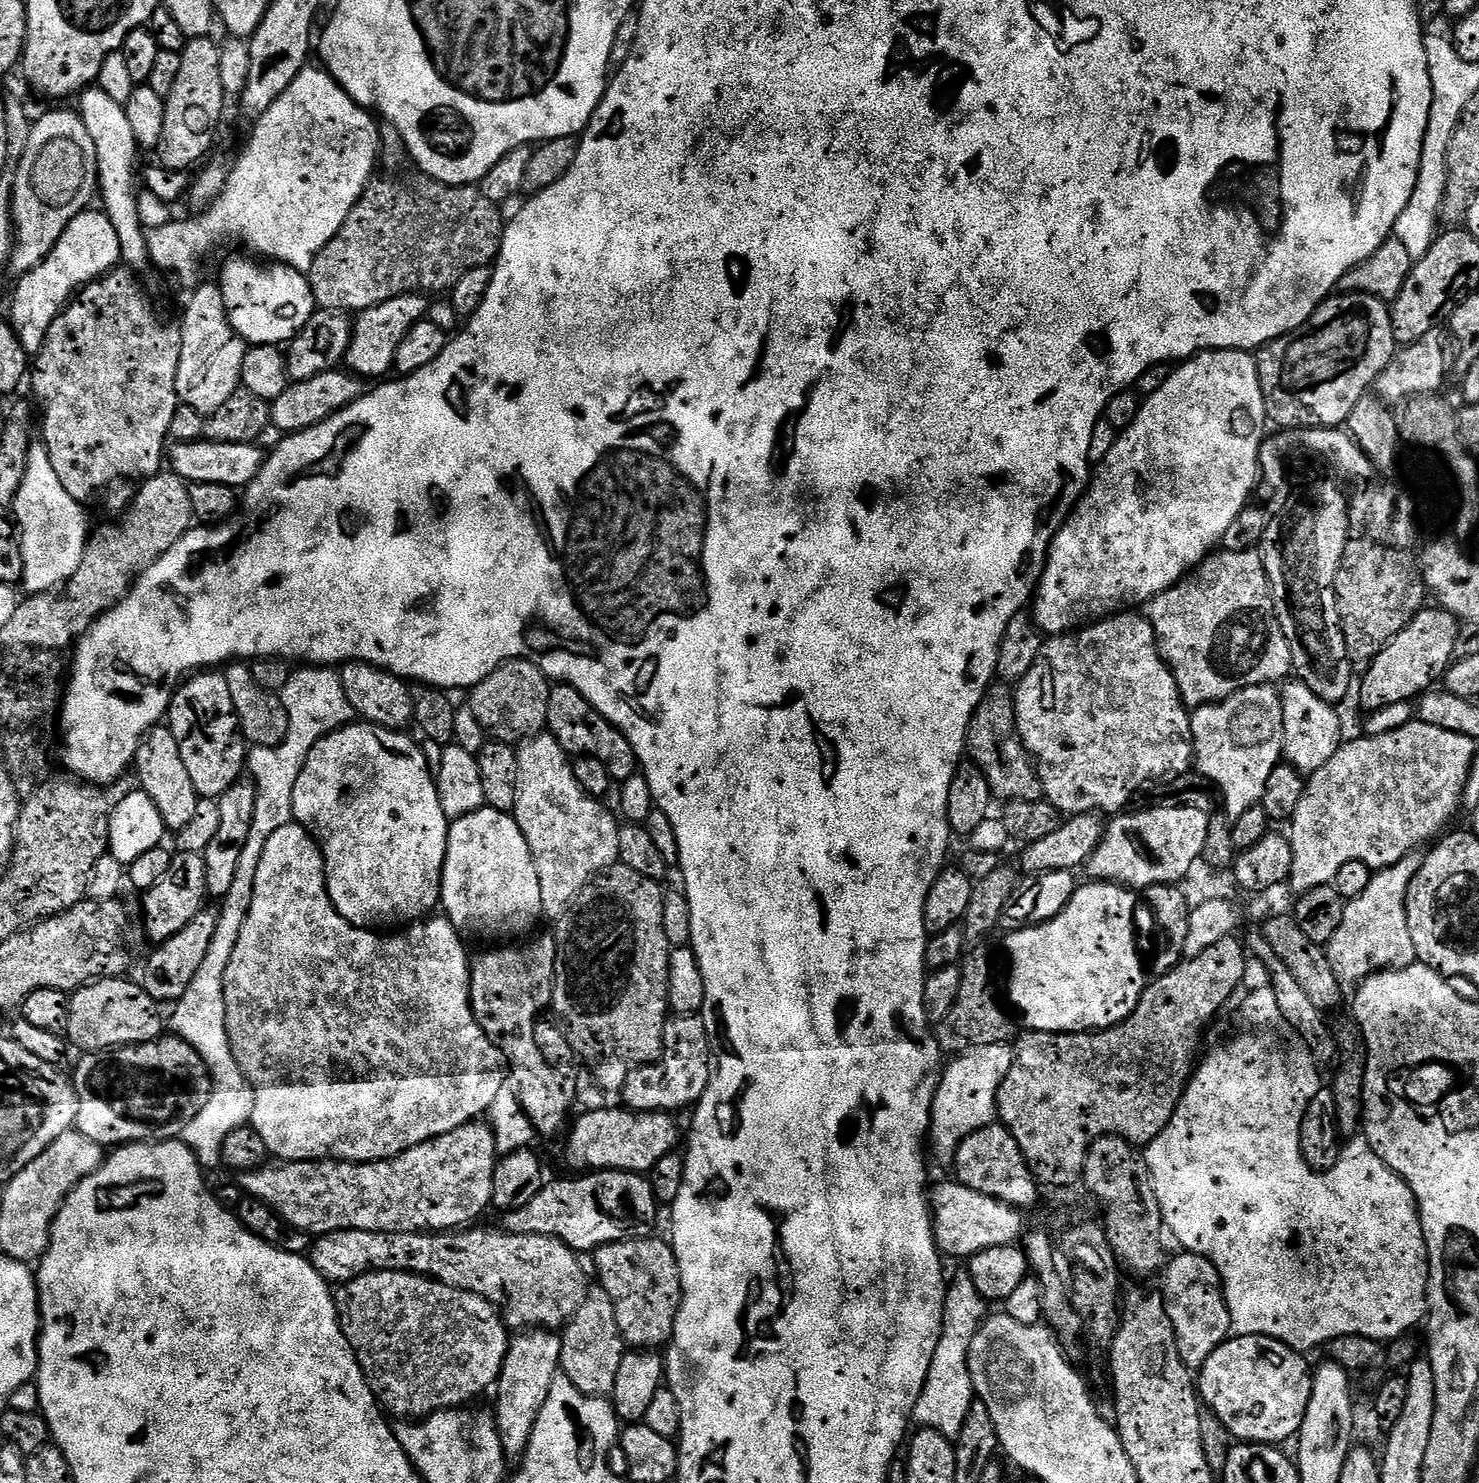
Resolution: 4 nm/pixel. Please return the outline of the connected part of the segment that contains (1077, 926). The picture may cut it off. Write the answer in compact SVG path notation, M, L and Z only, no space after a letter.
M1087 882L1088 884L1081 883L1077 887L1075 894L1070 898L1070 902L1062 910L1062 914L1058 914L1054 918L1050 918L1050 922L1045 924L1039 924L1033 928L1023 928L1017 932L1007 933L1006 939L1008 939L1008 956L1012 959L1012 977L1008 980L1008 992L1012 995L1012 1000L1016 1003L1016 1008L1018 1011L1024 1015L1024 1025L1025 1029L1034 1031L1034 1032L1095 1032L1101 1028L1112 1028L1115 1024L1120 1024L1126 1018L1130 1018L1130 1014L1134 1014L1134 1006L1138 1006L1138 1002L1142 998L1146 987L1146 979L1144 980L1144 968L1146 972L1146 964L1140 961L1140 952L1136 949L1136 896L1137 893L1131 888L1124 887L1123 884L1109 884L1107 882Z

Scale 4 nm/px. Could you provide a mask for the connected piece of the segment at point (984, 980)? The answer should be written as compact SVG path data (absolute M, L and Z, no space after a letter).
M984 948L965 951L959 965L961 986L949 1013L942 1017L934 1028L934 1039L939 1051L963 1054L971 1048L981 1048L991 1044L1008 1044L1013 1039L1012 1020L1000 1009L996 996L992 993L992 960Z

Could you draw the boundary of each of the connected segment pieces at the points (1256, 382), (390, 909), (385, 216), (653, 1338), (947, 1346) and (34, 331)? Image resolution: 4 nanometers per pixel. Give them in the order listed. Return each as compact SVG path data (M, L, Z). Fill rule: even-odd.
M1226 348L1199 353L1181 363L1166 378L1162 390L1147 397L1141 403L1138 414L1130 427L1123 429L1117 435L1110 454L1102 463L1095 465L1086 491L1081 495L1077 505L1069 517L1056 532L1052 540L1052 548L1048 552L1048 561L1044 563L1044 573L1037 584L1034 599L1030 604L1030 615L1035 620L1040 631L1049 637L1059 636L1065 632L1079 630L1089 623L1107 620L1109 616L1127 613L1135 604L1147 605L1159 592L1173 588L1179 580L1183 580L1205 556L1209 555L1223 541L1226 530L1230 530L1239 518L1240 512L1249 507L1252 487L1258 484L1260 470L1260 445L1266 439L1264 433L1266 417L1264 414L1264 399L1260 389L1260 379L1256 369L1256 357L1251 351Z
M353 722L345 728L331 732L329 736L323 736L310 750L306 762L302 766L302 774L298 774L298 782L294 782L294 794L292 795L292 814L295 823L307 828L316 837L324 854L324 873L326 874L326 886L332 899L333 906L355 928L375 929L376 924L400 924L399 926L411 926L423 921L429 914L437 911L440 904L440 879L444 877L444 859L448 853L448 830L450 821L444 813L445 801L438 798L438 790L434 774L428 769L426 754L419 743L408 737L409 733L395 728L384 728L381 724L369 724L367 722Z
M416 174L413 180L380 180L373 179L368 185L368 189L362 194L362 198L354 206L354 210L350 210L350 214L346 218L346 222L342 226L342 230L338 230L338 234L331 240L326 247L318 253L316 260L312 263L310 269L310 281L313 290L313 298L316 299L320 308L330 308L333 310L343 310L348 314L359 314L378 306L382 302L386 302L395 296L405 294L433 294L432 292L440 292L436 294L447 293L458 282L458 278L462 278L462 274L466 274L475 268L487 268L495 261L500 254L500 243L504 237L504 229L506 227L506 216L503 216L501 209L494 202L490 202L490 198L486 198L480 193L479 187L476 186L457 186L454 184L443 184L438 180L433 180L425 174Z
M637 1238L603 1244L594 1253L596 1272L600 1275L599 1287L604 1288L606 1294L610 1294L610 1302L614 1302L614 1314L618 1318L618 1330L625 1345L632 1350L656 1350L667 1345L671 1341L672 1331L680 1313L680 1303L684 1301L678 1258L667 1239L656 1239Z
M967 1274L951 1277L944 1294L944 1325L938 1342L938 1350L934 1350L934 1358L930 1362L928 1377L924 1383L922 1394L916 1403L914 1420L917 1425L932 1428L938 1434L956 1438L966 1421L967 1412L974 1401L972 1379L968 1369L970 1342L974 1342L974 1334L978 1334L980 1325L986 1319L986 1301L978 1294L978 1286Z
M85 210L75 216L45 260L15 281L10 323L29 354L39 352L50 330L50 322L54 322L56 315L64 311L76 293L91 280L112 271L117 267L119 260L116 259L121 259L120 239L114 226L103 211L92 211Z

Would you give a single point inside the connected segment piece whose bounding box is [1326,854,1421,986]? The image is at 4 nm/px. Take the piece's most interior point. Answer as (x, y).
(1374, 936)

